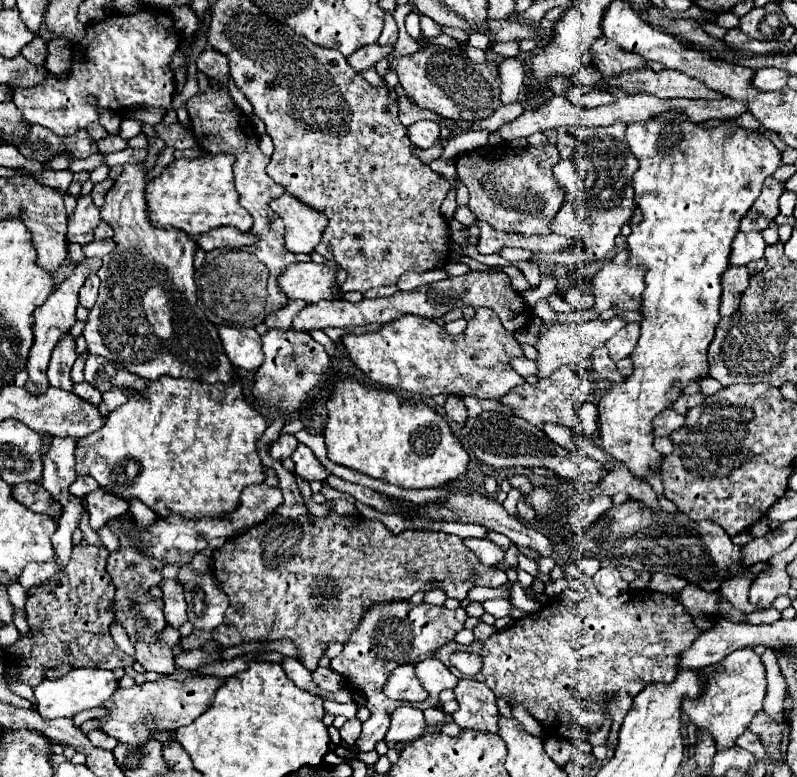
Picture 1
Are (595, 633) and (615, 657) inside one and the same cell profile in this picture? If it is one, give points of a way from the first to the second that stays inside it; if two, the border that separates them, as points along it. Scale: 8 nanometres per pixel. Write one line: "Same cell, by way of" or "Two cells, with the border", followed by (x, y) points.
Same cell, by way of (602, 645)

